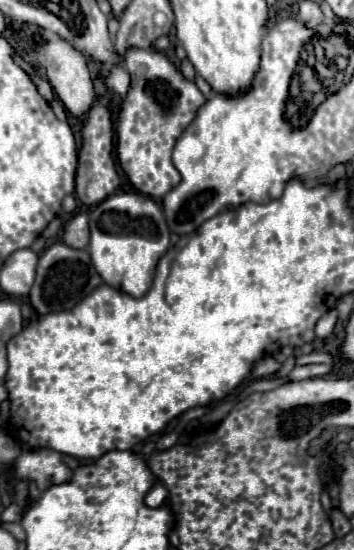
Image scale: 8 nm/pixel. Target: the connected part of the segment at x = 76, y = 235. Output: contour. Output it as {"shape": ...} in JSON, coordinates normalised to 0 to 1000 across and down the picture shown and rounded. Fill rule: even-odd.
{"shape":[[[215,389],[181,415],[181,440],[203,451],[243,451],[249,447],[249,393]]]}

